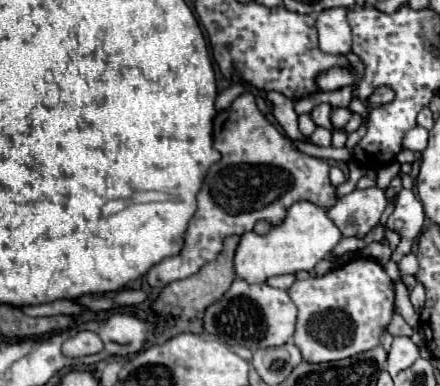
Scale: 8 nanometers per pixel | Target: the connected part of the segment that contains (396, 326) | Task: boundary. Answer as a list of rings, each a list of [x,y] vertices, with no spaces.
[[[399,314],[393,316],[393,320],[391,320],[389,326],[391,326],[391,334],[393,334],[393,336],[401,336],[401,334],[403,334],[403,336],[411,336],[411,332],[413,332]]]

